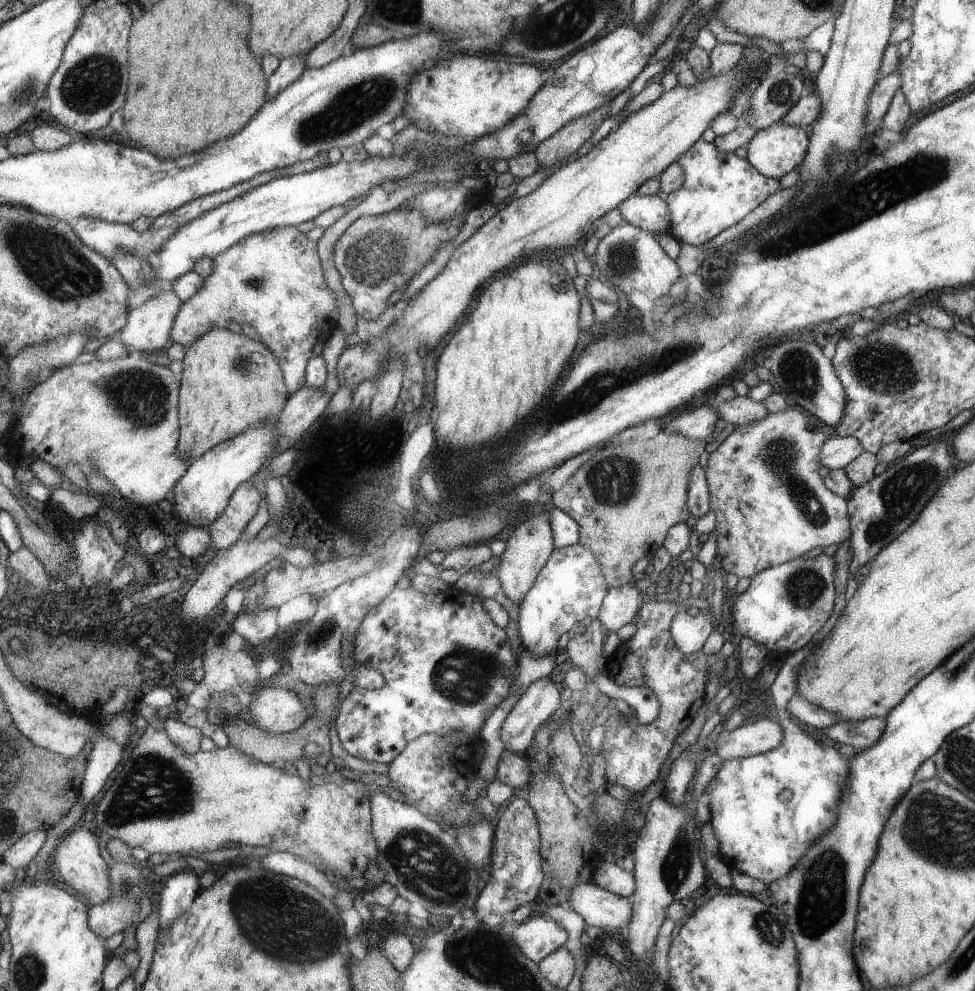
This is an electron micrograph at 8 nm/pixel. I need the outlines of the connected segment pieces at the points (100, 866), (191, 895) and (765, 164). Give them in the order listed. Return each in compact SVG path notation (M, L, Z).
M77 824L66 832L54 849L53 863L58 869L59 878L64 880L70 888L74 888L82 898L88 900L89 906L96 906L107 900L111 882L108 882L108 866L100 856L100 848L96 836L92 832Z
M193 869L180 870L171 875L159 895L159 933L169 929L186 909L193 905L200 887L200 874Z
M774 123L768 128L760 129L745 146L746 160L766 177L780 180L803 163L808 146L809 136L802 127Z

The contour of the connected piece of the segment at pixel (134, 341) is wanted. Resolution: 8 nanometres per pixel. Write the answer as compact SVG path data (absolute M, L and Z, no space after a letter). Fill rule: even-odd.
M167 287L160 295L129 312L125 328L117 338L130 352L154 352L171 340L172 325L182 306L181 299Z

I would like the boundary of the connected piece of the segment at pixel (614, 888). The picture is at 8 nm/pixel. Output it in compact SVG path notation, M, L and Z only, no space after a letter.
M605 861L598 867L595 878L591 879L600 888L608 892L628 897L635 891L636 879L632 872L625 871L615 863L606 863Z

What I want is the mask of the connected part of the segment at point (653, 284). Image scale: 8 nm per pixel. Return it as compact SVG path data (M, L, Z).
M630 223L614 227L600 239L592 260L594 266L607 278L606 282L627 296L632 290L638 290L654 301L660 296L666 296L672 285L681 280L678 262L670 260L668 254L664 256L664 250L660 248L656 236Z

